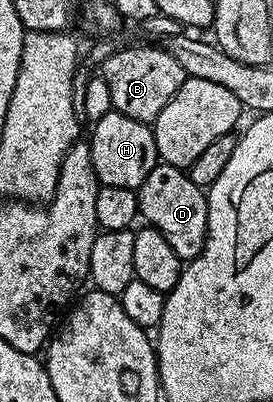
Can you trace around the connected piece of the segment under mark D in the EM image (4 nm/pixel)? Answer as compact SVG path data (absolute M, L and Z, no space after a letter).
M158 162L155 170L151 170L147 178L143 178L140 188L136 189L136 194L140 219L148 227L159 229L163 238L167 238L171 250L175 250L181 261L194 260L207 242L209 197L206 189L195 186L186 169Z

